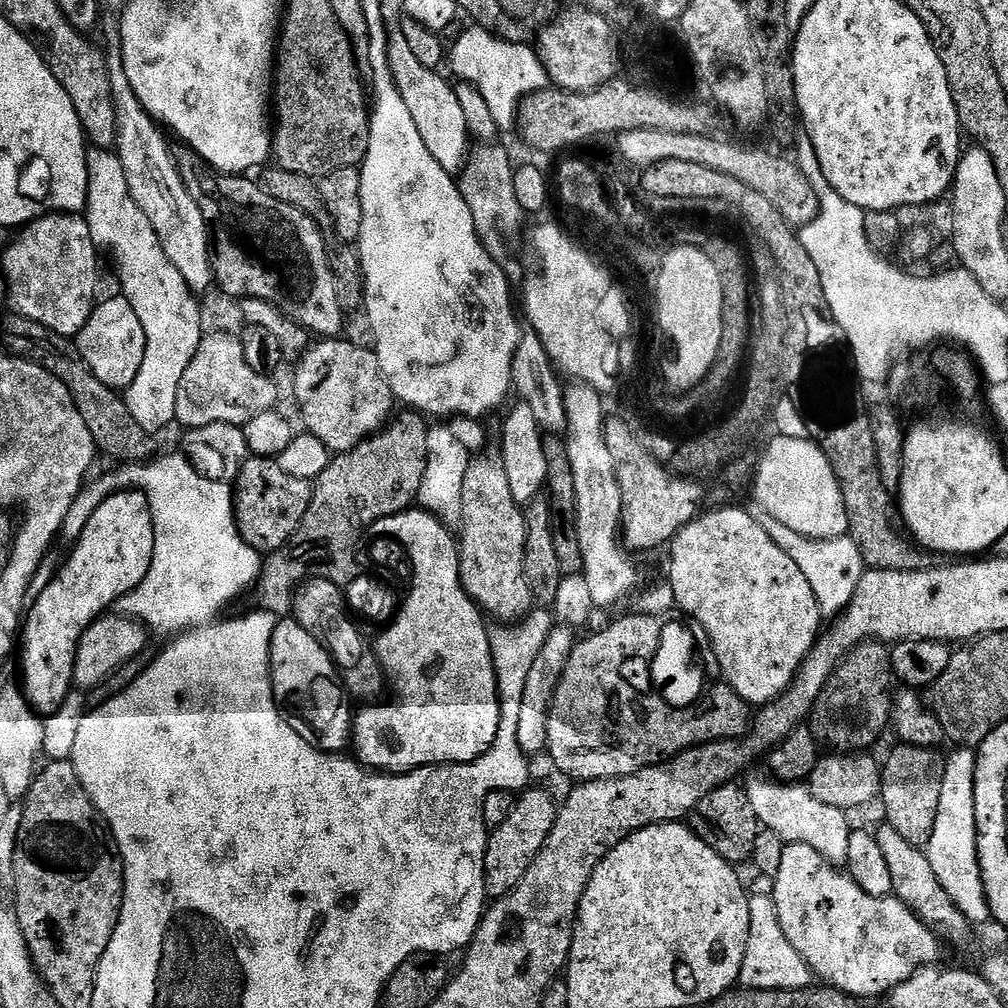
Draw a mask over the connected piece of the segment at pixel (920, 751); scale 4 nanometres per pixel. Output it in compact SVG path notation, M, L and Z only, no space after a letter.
M897 743L896 749L882 764L879 799L884 800L886 824L906 838L914 847L927 849L934 834L935 818L941 801L942 778L946 756L943 751Z

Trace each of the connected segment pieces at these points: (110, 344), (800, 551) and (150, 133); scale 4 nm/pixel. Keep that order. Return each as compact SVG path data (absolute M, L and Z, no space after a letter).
M122 294L100 303L92 310L86 326L75 337L76 348L90 366L91 372L103 385L122 392L133 384L146 356L146 332L134 306Z
M753 503L750 511L758 526L762 526L762 530L770 534L772 541L781 550L786 550L786 554L790 554L792 561L798 565L798 570L802 570L806 582L810 582L810 590L814 590L821 617L835 618L845 612L854 598L854 590L858 590L858 582L862 582L866 571L862 554L858 546L854 546L851 536L839 536L833 540L806 538L798 534L798 530L790 530L790 526L778 522L774 514L766 514L760 504Z
M115 19L107 20L103 21L102 29L104 28L103 47L108 61L110 94L114 98L114 118L118 124L114 151L122 162L130 194L142 214L150 218L150 226L154 226L154 234L158 234L158 242L162 242L162 250L166 250L166 258L170 258L170 262L178 266L178 274L182 274L193 293L201 294L214 284L208 227L202 218L202 210L198 210L198 202L190 198L178 174L176 157L173 149L168 149L168 144L164 141L165 133L161 125L138 102L138 96L130 86L130 78L126 78L120 25Z

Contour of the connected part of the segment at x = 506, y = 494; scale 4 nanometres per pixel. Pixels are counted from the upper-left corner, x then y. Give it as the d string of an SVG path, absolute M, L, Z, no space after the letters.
M476 454L466 466L466 478L462 481L462 514L458 525L460 549L460 581L466 594L496 622L519 622L532 611L532 591L526 582L526 518L524 508L514 502L510 481L506 478L506 466L499 455Z

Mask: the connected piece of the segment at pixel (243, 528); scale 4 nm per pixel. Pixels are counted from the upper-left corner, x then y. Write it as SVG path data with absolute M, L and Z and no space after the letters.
M249 455L234 481L236 525L249 549L257 554L267 554L288 543L299 530L310 506L312 489L309 481L286 474L275 459Z

